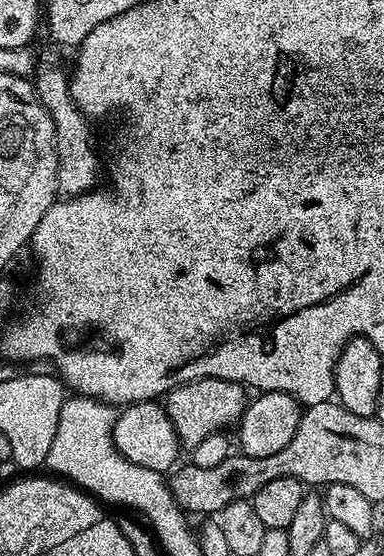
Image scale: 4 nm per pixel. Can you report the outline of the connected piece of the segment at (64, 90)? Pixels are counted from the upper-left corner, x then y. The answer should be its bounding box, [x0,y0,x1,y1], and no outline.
[33,66,99,197]

